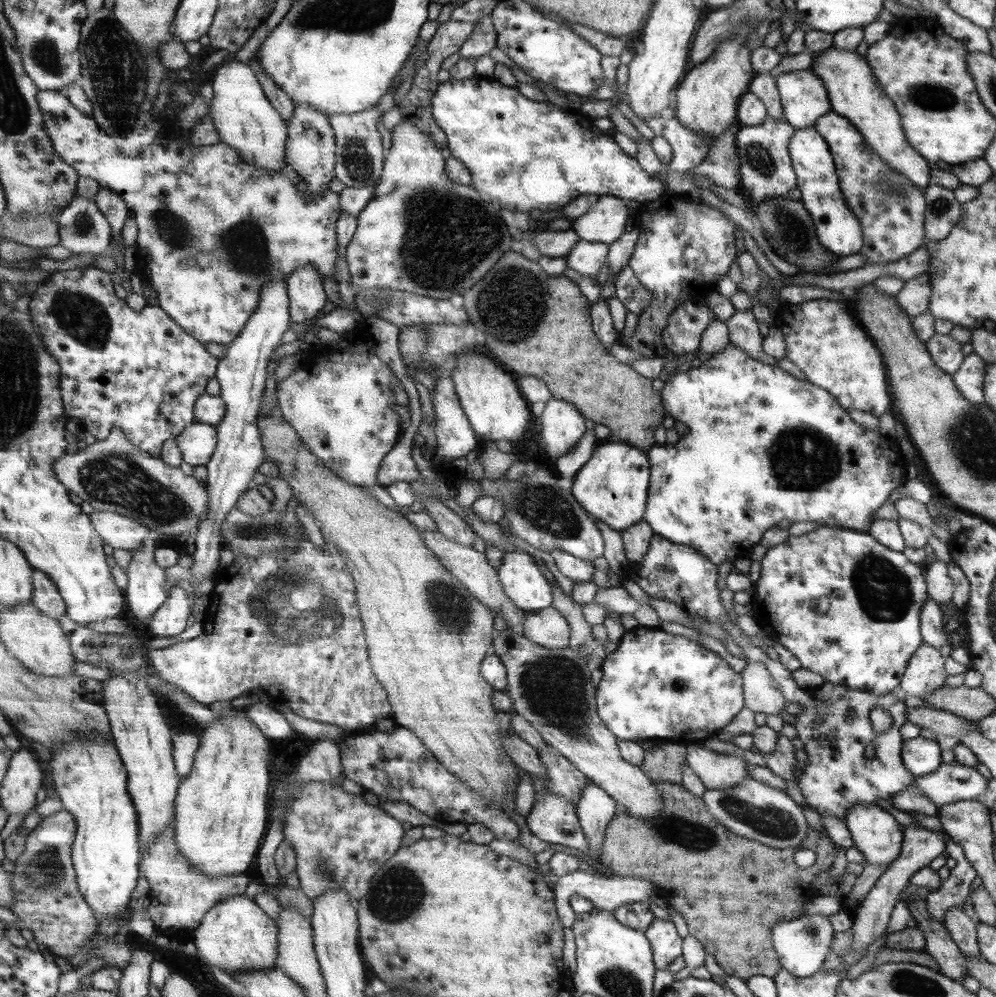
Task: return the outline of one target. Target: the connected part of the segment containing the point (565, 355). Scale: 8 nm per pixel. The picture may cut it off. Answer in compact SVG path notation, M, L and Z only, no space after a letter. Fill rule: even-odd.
M517 249L504 252L503 258L499 258L499 264L495 264L495 268L491 268L491 272L487 272L487 276L483 276L483 280L478 282L479 284L475 283L460 294L463 298L462 308L468 316L468 322L483 333L484 345L493 354L493 359L504 367L509 366L508 371L518 378L527 376L541 380L547 385L552 399L567 401L567 404L573 405L587 420L609 428L607 442L624 442L641 449L643 453L657 445L653 431L665 416L661 397L653 392L651 380L637 374L629 365L620 366L614 363L609 350L599 344L590 323L590 302L571 279L565 275L548 275L537 261L531 262L523 258ZM533 332L537 332L535 350L541 354L535 354L539 356L537 362L527 362L527 336L533 336Z

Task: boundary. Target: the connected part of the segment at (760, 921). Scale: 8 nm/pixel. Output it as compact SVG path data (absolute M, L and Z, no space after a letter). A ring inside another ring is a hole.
M654 781L654 784L662 796L661 811L655 814L653 819L643 821L629 817L625 809L617 808L603 833L598 862L609 868L614 877L653 882L659 891L659 897L682 914L688 934L694 936L703 946L705 954L714 956L716 964L725 974L739 977L744 981L753 975L772 978L781 967L773 948L773 926L779 921L788 921L801 916L802 904L811 896L817 895L817 892L811 889L811 882L821 870L827 870L827 866L831 866L837 848L833 850L823 826L820 826L819 832L807 828L807 835L799 847L783 849L771 848L757 841L735 836L707 812L702 797L695 796L681 784L661 781ZM799 848L815 854L815 861L811 866L800 868L795 865L793 855ZM747 858L751 874L757 874L749 880L747 876L743 876L747 872ZM777 886L787 886L787 890L783 888L781 892L777 892Z

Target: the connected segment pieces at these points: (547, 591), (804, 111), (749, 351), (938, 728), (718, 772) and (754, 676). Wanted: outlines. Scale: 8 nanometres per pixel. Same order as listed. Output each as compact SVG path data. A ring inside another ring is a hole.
M503 551L501 564L497 567L499 582L503 592L524 612L542 611L551 607L553 589L545 577L541 575L529 554L519 551Z
M810 69L778 74L775 81L782 118L796 129L813 127L830 110L822 80Z
M750 308L742 311L737 310L724 323L727 328L729 344L743 350L746 352L746 356L753 358L753 360L765 364L773 362L772 357L762 351L763 338L758 332L758 322Z
M923 706L907 707L906 720L919 728L928 728L935 734L955 737L959 742L966 733L966 728L975 723L945 710Z
M696 742L688 743L685 747L686 763L706 789L733 788L747 776L748 762L739 755L719 754Z
M757 662L746 663L743 671L743 700L754 713L777 715L786 706L786 700L776 689L767 669Z

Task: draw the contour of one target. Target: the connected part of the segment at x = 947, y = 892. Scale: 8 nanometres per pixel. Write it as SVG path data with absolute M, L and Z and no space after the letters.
M947 839L945 850L950 858L955 860L955 866L951 868L941 885L935 892L930 892L925 897L926 909L929 911L933 920L942 922L943 911L949 907L962 907L968 896L969 886L976 873L966 862L962 849Z

